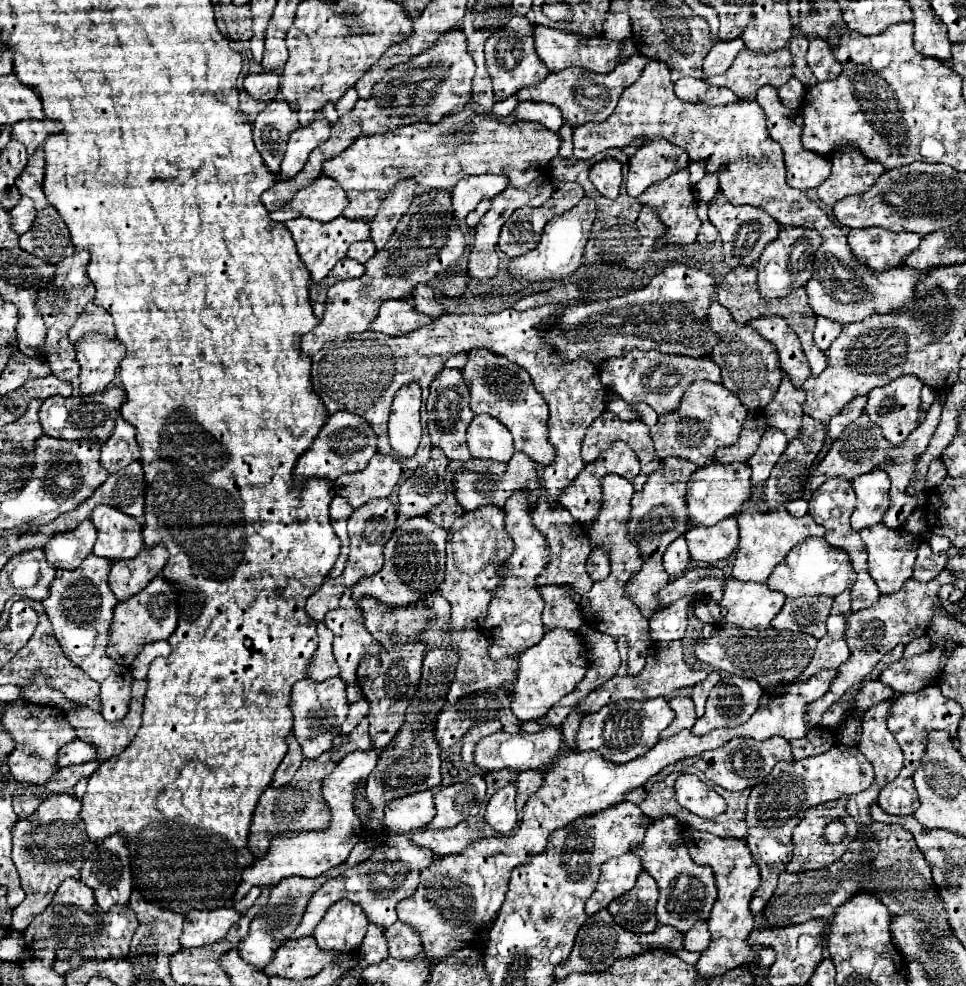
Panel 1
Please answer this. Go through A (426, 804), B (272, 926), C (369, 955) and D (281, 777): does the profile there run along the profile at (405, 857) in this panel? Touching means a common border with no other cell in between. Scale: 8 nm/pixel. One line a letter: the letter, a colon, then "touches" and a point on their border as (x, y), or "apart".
A: touches (397, 834)
B: touches (306, 907)
C: touches (376, 925)
D: apart

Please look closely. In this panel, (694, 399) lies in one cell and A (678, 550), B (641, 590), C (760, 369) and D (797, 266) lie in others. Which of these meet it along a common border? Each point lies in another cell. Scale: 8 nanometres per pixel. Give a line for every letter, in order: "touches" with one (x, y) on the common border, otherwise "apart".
A: apart
B: touches (683, 459)
C: touches (735, 395)
D: apart

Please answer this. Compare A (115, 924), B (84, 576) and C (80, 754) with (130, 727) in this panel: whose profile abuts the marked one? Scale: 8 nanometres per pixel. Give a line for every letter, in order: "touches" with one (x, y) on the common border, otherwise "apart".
A: apart
B: touches (127, 707)
C: touches (89, 743)

